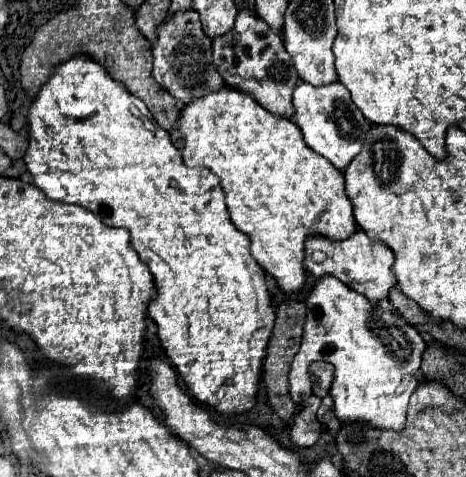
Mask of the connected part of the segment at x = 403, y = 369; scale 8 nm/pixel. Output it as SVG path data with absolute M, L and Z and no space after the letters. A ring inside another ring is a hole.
M324 274L324 278L316 280L316 284L312 286L306 298L306 324L304 324L302 346L294 356L290 378L288 378L290 396L296 404L300 404L302 400L312 395L310 362L324 360L334 366L334 382L332 382L330 396L334 400L334 412L340 422L358 420L358 422L368 422L374 428L402 430L406 422L408 398L420 382L420 362L422 362L424 348L426 344L418 334L418 330L412 328L412 324L408 324L406 320L402 320L400 314L396 314L388 306L382 308L382 304L370 302L366 296L350 290L338 278L332 278L332 274Z

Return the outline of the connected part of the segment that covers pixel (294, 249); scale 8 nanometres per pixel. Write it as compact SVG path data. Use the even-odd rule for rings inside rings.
M222 86L220 90L216 92L208 92L196 100L190 100L178 114L178 122L176 122L176 132L180 134L180 140L184 142L182 146L182 158L184 158L184 164L186 166L206 166L210 168L218 178L220 178L220 186L226 194L226 206L228 206L228 212L230 212L230 218L232 218L232 224L242 230L244 234L248 234L250 242L252 242L252 256L256 258L256 262L276 278L276 282L280 284L280 288L284 292L296 292L304 286L306 282L306 270L304 270L304 238L310 236L310 234L322 234L322 236L328 236L332 240L344 240L348 238L354 230L356 230L356 222L354 222L354 214L352 214L352 204L348 200L348 196L344 194L344 178L342 178L342 172L336 172L336 168L332 168L332 164L328 164L328 160L324 160L320 154L312 152L302 136L300 136L300 128L290 120L290 118L284 118L284 116L276 116L272 112L268 112L266 108L262 108L254 96L250 96L248 92L244 90L238 90L238 88L232 88L232 86Z

